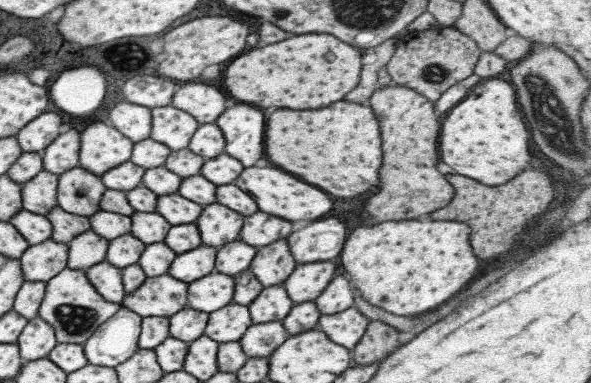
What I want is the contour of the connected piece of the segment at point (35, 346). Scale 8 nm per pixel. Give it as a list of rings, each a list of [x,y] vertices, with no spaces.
[[[38,316],[27,322],[16,344],[22,360],[28,362],[47,358],[58,342],[52,325]]]

